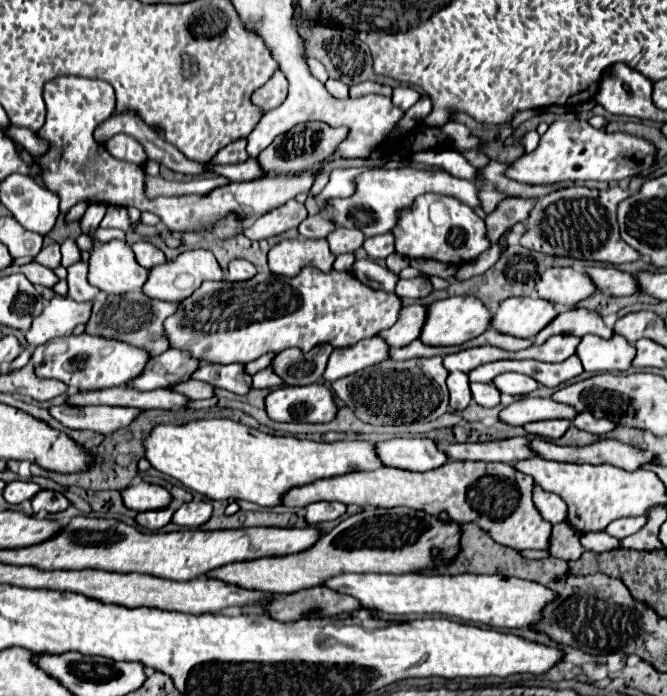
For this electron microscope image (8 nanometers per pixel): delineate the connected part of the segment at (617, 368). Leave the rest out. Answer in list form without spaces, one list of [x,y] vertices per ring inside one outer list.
[[[589,334],[581,338],[577,356],[587,372],[625,372],[635,358],[635,346],[617,334],[609,340]]]

